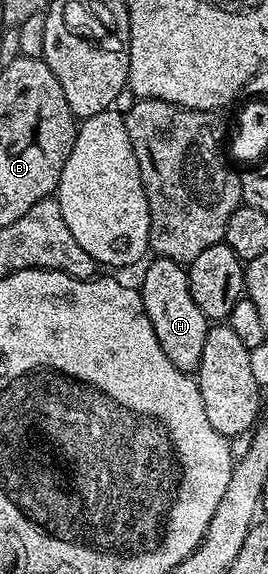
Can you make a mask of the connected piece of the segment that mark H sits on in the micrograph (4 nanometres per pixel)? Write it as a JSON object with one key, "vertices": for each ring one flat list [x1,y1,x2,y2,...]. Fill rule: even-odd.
{"vertices":[[152,258,152,263,143,271,143,284,137,290,145,305,145,313,153,325,153,333,157,333,157,341,161,341,161,349,165,349,165,357,177,365,177,369,188,373,198,372,201,365,201,352,205,349,205,337,209,320,201,309,197,309,197,301,193,301,193,293,189,289,187,267,172,259]]}

